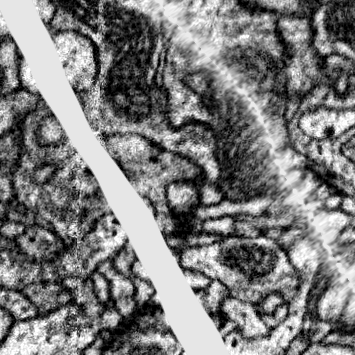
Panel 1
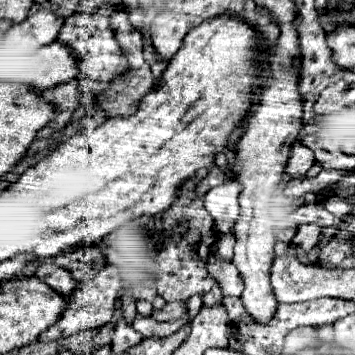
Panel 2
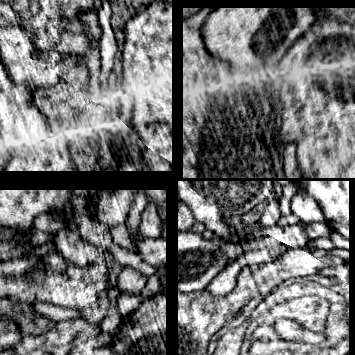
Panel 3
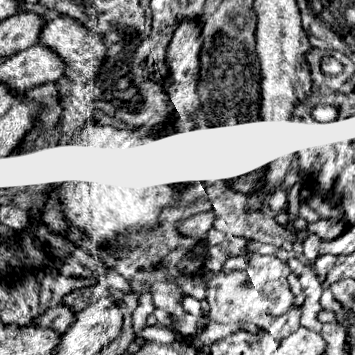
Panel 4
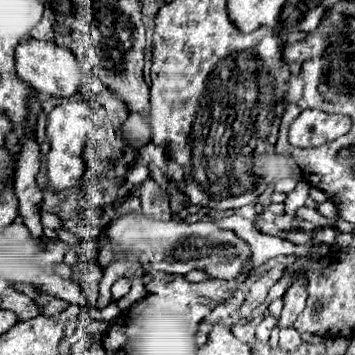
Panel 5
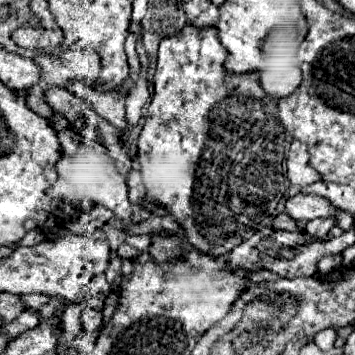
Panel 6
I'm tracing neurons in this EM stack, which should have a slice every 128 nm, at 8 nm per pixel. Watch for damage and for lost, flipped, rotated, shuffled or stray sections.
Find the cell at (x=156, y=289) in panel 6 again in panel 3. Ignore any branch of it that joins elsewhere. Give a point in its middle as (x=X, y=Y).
(x=159, y=349)

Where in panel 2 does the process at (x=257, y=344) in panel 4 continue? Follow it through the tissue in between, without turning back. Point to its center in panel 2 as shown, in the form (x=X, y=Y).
(x=263, y=343)

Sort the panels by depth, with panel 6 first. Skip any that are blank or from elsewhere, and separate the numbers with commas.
6, 3, 5, 1, 4, 2

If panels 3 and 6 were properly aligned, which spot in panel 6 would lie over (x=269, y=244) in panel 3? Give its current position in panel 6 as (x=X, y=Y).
(x=253, y=231)

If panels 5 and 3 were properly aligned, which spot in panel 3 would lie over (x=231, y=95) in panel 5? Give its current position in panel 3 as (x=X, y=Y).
(x=237, y=105)

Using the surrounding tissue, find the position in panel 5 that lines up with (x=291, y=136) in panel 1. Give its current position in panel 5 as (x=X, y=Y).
(x=280, y=144)

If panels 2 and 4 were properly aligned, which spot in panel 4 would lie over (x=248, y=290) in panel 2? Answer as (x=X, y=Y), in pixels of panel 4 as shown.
(x=244, y=321)

